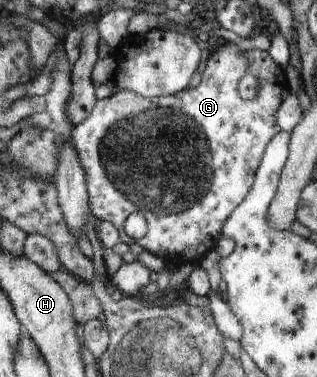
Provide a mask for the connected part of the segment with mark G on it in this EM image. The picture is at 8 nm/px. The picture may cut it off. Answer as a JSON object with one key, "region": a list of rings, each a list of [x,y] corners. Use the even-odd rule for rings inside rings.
{"region":[[[221,41],[211,51],[203,72],[201,82],[195,88],[184,90],[183,93],[175,93],[174,95],[164,95],[163,97],[140,97],[135,92],[129,90],[120,90],[105,99],[97,99],[91,114],[83,123],[72,128],[69,134],[69,143],[75,148],[80,166],[85,172],[85,185],[87,188],[89,207],[96,218],[97,223],[101,221],[111,222],[119,229],[119,240],[128,245],[138,244],[142,246],[144,251],[151,252],[154,256],[161,258],[165,264],[174,266],[182,266],[185,264],[193,264],[200,266],[201,260],[204,258],[202,254],[210,252],[212,248],[216,248],[216,242],[219,242],[220,230],[230,213],[248,196],[252,183],[255,181],[255,172],[259,168],[260,161],[263,160],[263,154],[266,152],[268,144],[272,138],[281,130],[278,123],[278,110],[282,104],[282,89],[287,88],[286,74],[282,66],[277,65],[275,59],[271,57],[268,51],[259,49],[241,50],[237,45],[230,42]],[[252,74],[258,80],[258,88],[256,88],[256,98],[252,100],[242,100],[238,94],[238,84],[244,76]],[[133,212],[144,214],[148,223],[148,232],[141,238],[132,240],[128,238],[128,234],[124,232],[124,221]]]}

